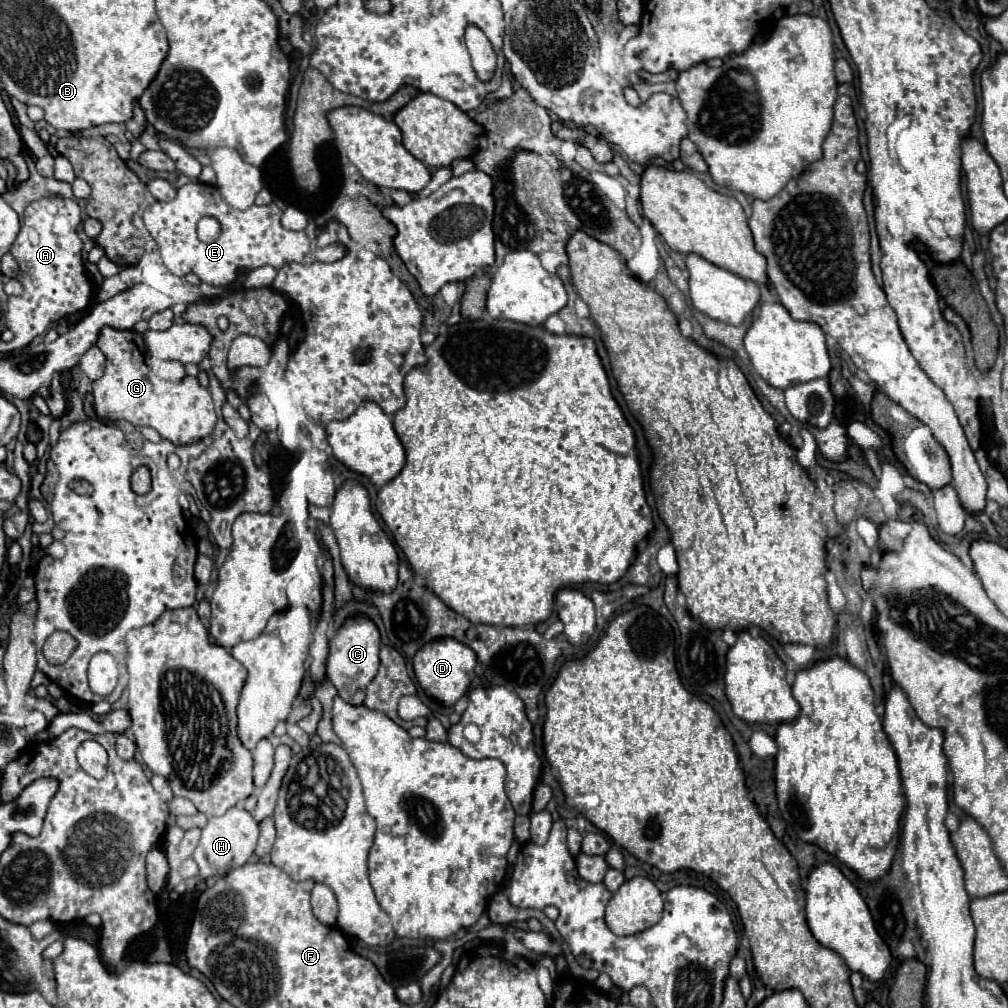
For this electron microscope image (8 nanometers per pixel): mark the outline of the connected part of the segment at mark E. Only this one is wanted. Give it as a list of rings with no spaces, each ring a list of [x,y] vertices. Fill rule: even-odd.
[[[191,182],[181,186],[171,202],[155,202],[149,206],[143,214],[143,222],[159,244],[163,264],[171,274],[187,276],[193,272],[211,286],[233,284],[239,278],[239,270],[255,270],[267,264],[279,270],[291,262],[335,262],[345,256],[345,246],[341,244],[331,244],[313,252],[305,232],[293,232],[281,226],[281,214],[283,210],[275,202],[251,206],[245,212],[233,210],[215,186]]]

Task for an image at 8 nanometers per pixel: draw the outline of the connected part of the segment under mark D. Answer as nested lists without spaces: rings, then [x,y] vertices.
[[[455,638],[433,640],[425,646],[421,646],[421,650],[417,650],[417,654],[413,656],[413,672],[415,672],[421,688],[429,696],[443,702],[445,706],[453,706],[461,696],[467,694],[469,684],[475,676],[475,672],[473,672],[475,664],[477,664],[477,654]]]

